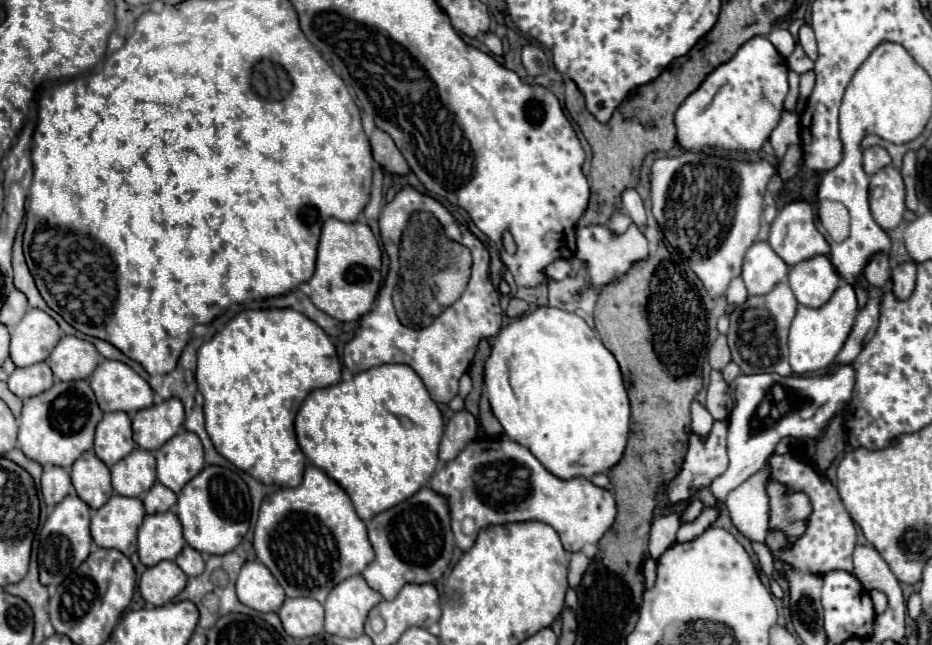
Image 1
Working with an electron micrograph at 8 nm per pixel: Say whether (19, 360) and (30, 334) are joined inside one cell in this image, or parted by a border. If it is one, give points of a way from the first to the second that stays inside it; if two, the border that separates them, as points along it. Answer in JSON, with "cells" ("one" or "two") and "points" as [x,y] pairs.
{"cells":"one","points":[[19,350]]}

